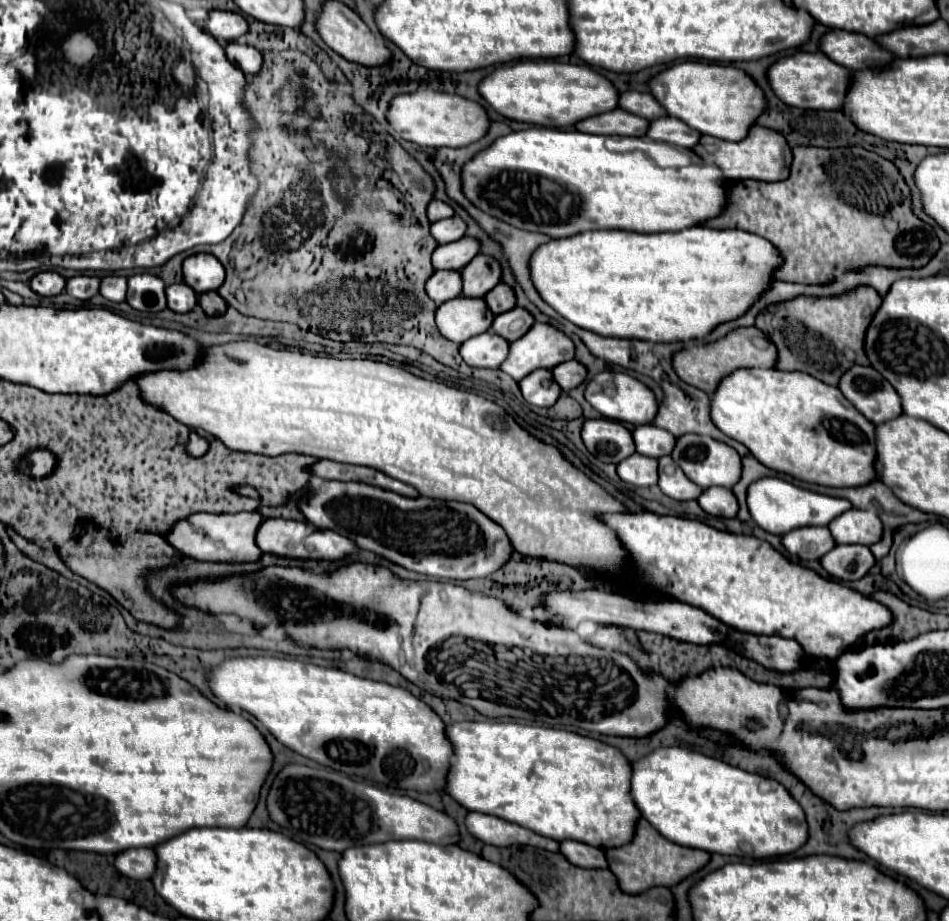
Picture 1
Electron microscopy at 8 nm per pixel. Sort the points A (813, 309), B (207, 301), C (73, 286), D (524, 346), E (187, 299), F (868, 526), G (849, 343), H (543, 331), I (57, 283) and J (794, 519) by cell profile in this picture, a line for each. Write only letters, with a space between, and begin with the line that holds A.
A G
B
C
D H
E
F
I
J

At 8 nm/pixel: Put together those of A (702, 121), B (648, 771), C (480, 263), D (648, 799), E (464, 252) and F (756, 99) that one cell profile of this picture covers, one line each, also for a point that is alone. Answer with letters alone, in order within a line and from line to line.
A F
B D
C
E

